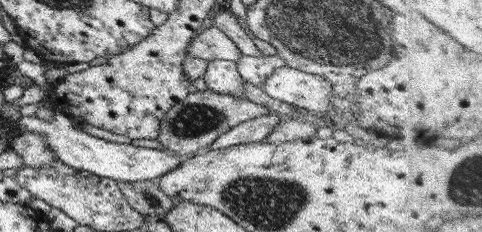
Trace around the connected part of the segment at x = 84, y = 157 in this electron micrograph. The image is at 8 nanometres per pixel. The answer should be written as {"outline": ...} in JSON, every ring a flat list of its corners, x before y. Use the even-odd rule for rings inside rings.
{"outline":[[53,113,54,119,42,121,34,116,21,119,21,130,31,133,40,133,48,143,54,158,61,160,64,164,76,170,91,172,102,178,111,178,115,181,142,181,156,180,163,174,174,170,178,165,178,156,170,156,163,150,138,147,130,143,109,142,74,129,71,119,64,113]]}

